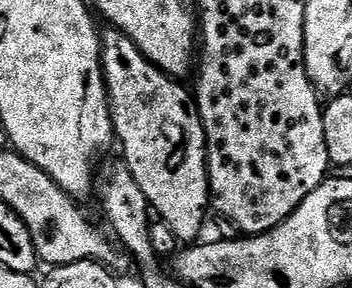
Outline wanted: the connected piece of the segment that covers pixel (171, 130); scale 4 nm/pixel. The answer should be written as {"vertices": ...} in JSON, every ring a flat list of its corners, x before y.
{"vertices":[[107,27,101,33,102,37,102,73,106,79,106,92,110,96,110,117,114,123,114,134,117,143,122,143,121,159,126,161,128,170,132,170,132,178,136,178,136,186,140,186,140,190,144,190,144,198,148,198,151,209,156,213,157,219,161,223,168,226,168,230,172,230,175,241,178,242,194,242,199,239,198,236,202,232,202,227,206,224,206,208,211,207,210,198,210,172,206,168,206,135,204,134,204,126,202,119,198,113,198,105,195,97,185,88,185,83,179,82,175,77,169,76,168,73,160,71,148,58,144,58,144,54,136,46,136,42,132,42,132,38,128,38,119,28]]}

